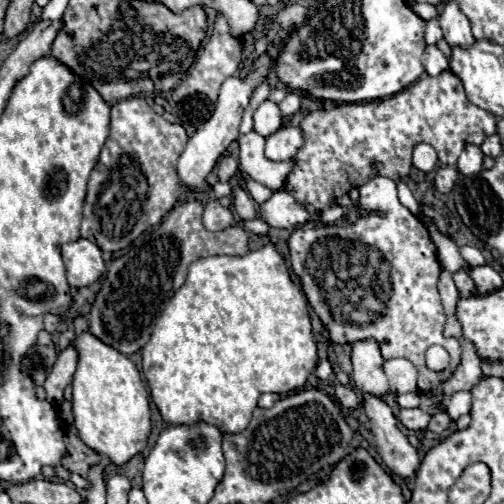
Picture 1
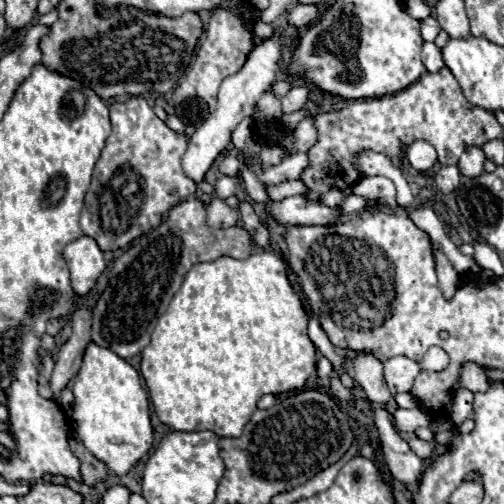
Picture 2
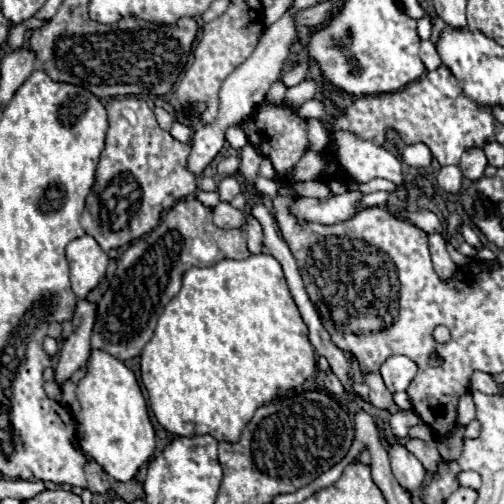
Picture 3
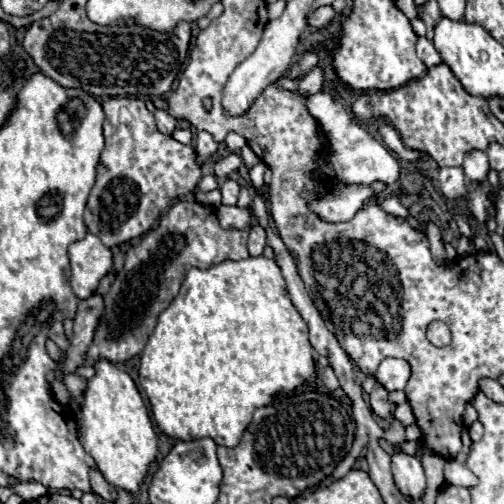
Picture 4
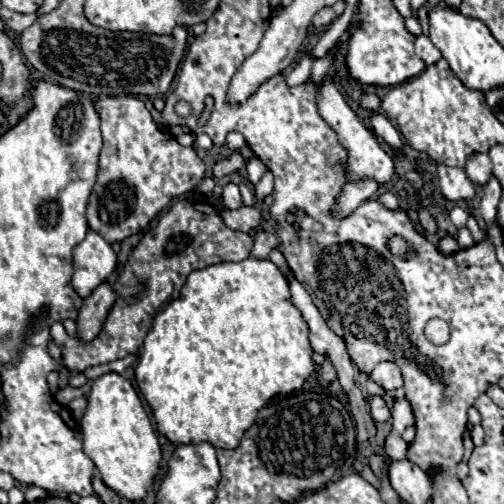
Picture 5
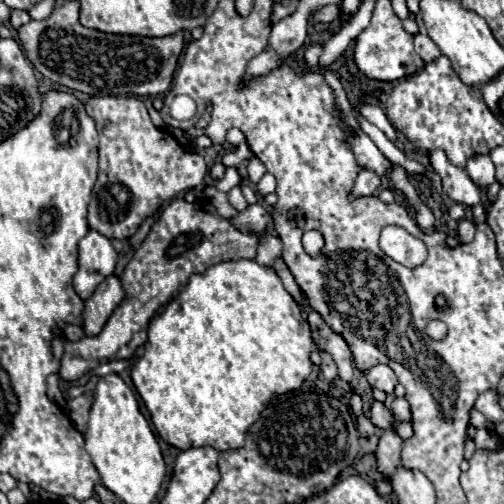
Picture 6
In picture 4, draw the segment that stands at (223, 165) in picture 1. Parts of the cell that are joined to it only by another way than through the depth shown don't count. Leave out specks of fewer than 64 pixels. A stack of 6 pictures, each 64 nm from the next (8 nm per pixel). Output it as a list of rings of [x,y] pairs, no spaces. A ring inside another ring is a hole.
[[[232,152],[232,154],[228,154],[226,158],[222,158],[222,160],[216,162],[214,172],[216,172],[218,178],[224,178],[224,176],[230,176],[232,172],[236,172],[240,166],[242,166],[242,158]]]

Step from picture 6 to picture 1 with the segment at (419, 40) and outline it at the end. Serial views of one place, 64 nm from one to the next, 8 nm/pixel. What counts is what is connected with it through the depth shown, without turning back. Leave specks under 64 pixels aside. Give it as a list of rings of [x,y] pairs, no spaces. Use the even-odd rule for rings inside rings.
[[[426,46],[422,54],[422,64],[430,76],[438,76],[442,70],[448,68],[448,58],[436,46]]]

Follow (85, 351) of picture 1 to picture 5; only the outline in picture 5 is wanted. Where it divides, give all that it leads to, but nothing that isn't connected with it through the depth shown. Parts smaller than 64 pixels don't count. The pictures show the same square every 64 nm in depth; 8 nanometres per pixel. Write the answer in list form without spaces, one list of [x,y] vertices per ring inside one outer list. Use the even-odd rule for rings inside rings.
[[[116,372],[94,380],[88,410],[82,418],[82,442],[86,456],[96,464],[102,482],[130,502],[144,500],[160,472],[160,444],[134,386]]]

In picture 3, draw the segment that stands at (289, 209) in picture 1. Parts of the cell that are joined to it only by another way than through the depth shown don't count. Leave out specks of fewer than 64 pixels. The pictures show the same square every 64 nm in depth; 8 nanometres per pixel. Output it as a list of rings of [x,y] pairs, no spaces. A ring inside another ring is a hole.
[[[348,190],[344,194],[330,196],[328,200],[318,200],[318,198],[296,198],[296,204],[292,206],[292,212],[296,216],[304,216],[304,220],[316,220],[320,224],[338,224],[344,220],[350,220],[358,204],[362,200],[360,190]]]

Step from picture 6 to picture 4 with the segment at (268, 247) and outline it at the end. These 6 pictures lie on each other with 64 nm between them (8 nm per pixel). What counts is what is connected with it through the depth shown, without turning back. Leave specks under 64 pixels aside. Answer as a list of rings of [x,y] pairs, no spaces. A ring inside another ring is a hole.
[[[254,224],[250,228],[250,236],[248,236],[250,256],[260,256],[266,246],[268,246],[268,242],[266,242],[266,230],[260,224]]]

